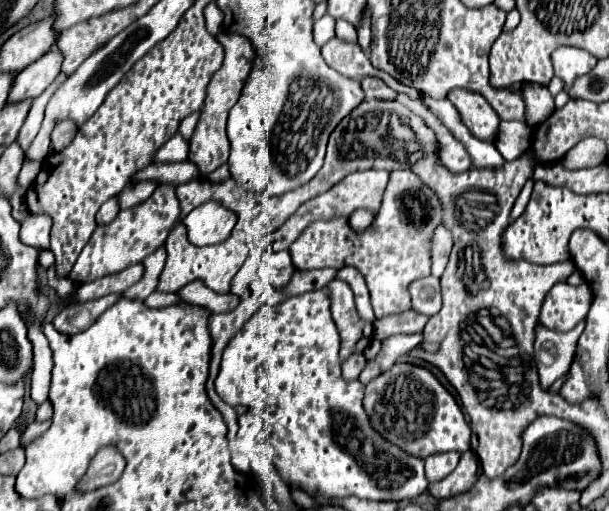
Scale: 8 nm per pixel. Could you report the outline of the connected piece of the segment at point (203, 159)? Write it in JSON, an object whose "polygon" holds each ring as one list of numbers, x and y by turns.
{"polygon":[[220,32,216,38,224,46,224,54,226,54,224,64,210,80,210,86,206,92,206,106,202,106,198,124,190,138,190,160,198,166,202,177,207,177,218,166,226,164,226,160,228,160,228,152,230,152,230,144,228,144,228,136,226,136,228,112,234,106,234,102,238,100,238,94,244,86,244,80,250,74,250,66,254,60,254,50,252,50,252,44,248,38,242,38,240,34,226,34,226,32]]}

